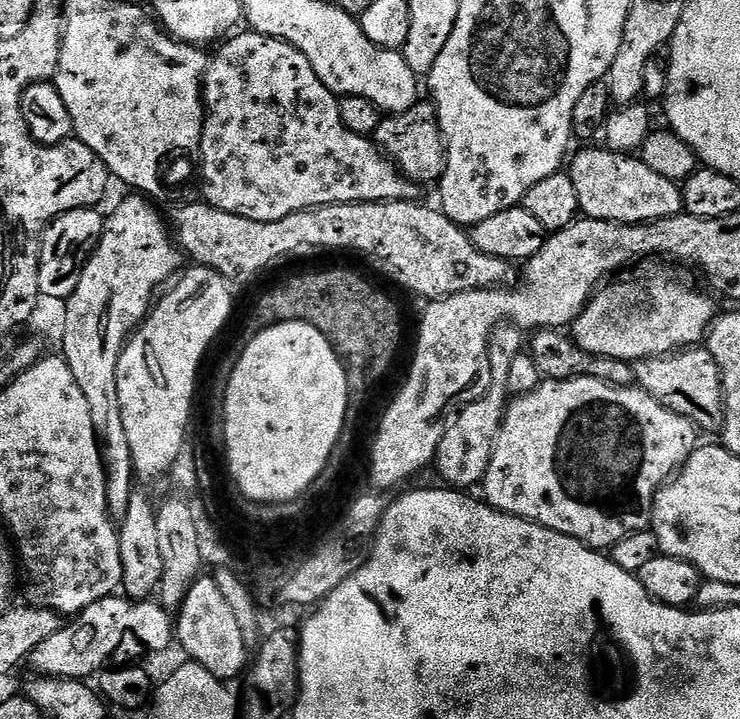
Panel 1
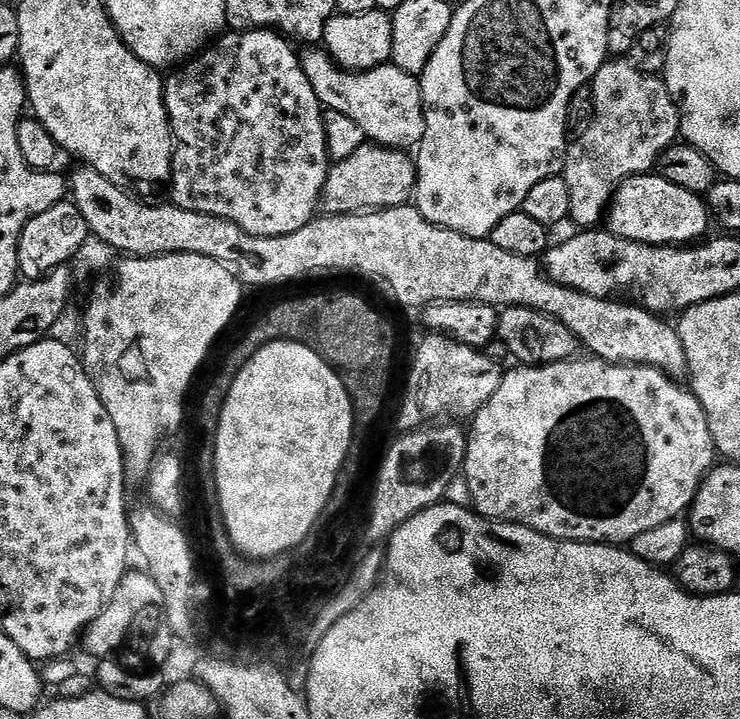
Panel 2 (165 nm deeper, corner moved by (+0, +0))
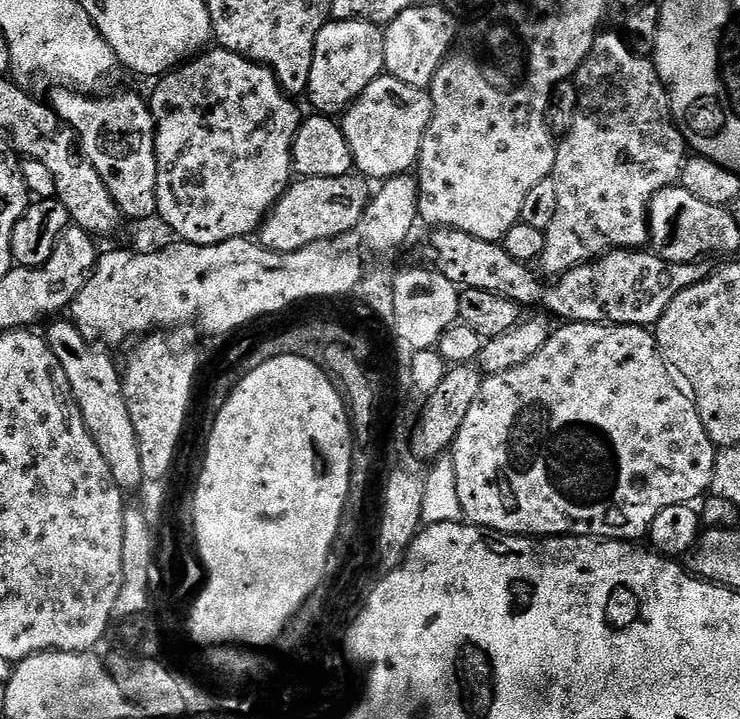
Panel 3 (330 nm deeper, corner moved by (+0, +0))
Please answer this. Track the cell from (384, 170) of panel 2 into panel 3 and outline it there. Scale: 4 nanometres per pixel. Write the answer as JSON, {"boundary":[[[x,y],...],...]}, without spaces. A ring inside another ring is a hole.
{"boundary":[[[349,174],[338,178],[310,178],[305,176],[288,185],[279,202],[272,207],[263,224],[258,229],[258,242],[272,252],[297,252],[319,240],[333,240],[358,226],[370,199],[369,181],[359,174]]]}

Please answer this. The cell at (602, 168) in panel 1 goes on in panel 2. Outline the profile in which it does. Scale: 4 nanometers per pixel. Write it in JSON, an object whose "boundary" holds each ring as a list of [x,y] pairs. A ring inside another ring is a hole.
{"boundary":[[[659,174],[630,177],[620,183],[606,209],[607,231],[639,244],[688,246],[707,237],[710,213],[705,197],[666,182]]]}

